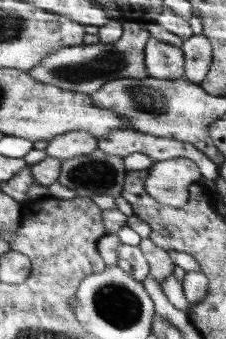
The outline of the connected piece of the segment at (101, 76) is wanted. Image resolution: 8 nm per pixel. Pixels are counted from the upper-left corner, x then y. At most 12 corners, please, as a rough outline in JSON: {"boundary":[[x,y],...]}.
{"boundary":[[121,20],[115,43],[52,51],[27,71],[65,91],[148,77],[150,33]]}

